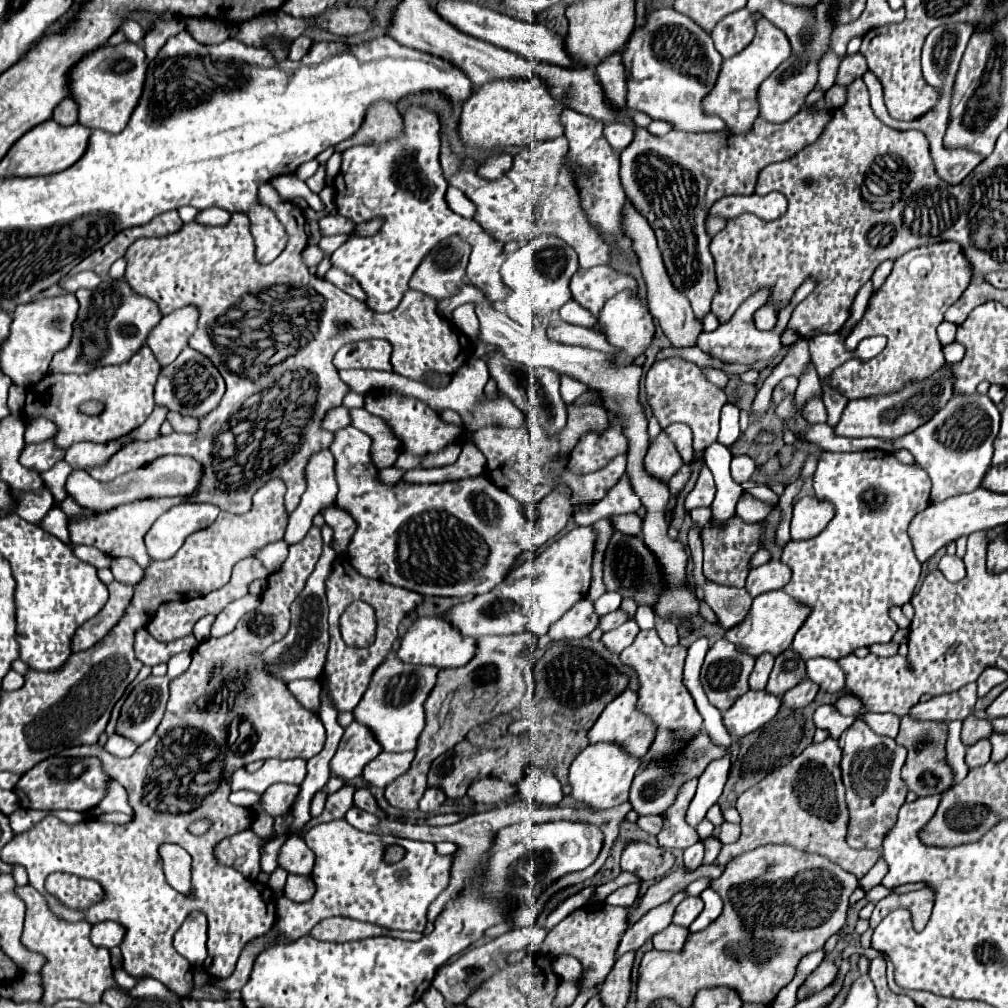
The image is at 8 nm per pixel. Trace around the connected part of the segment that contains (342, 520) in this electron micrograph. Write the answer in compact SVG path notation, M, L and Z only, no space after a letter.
M335 506L323 508L321 514L323 514L325 524L329 524L333 528L333 542L331 542L333 550L335 550L337 556L343 558L345 552L347 552L349 540L351 540L355 528L357 528L357 524L355 524L355 520L345 510L339 510Z

